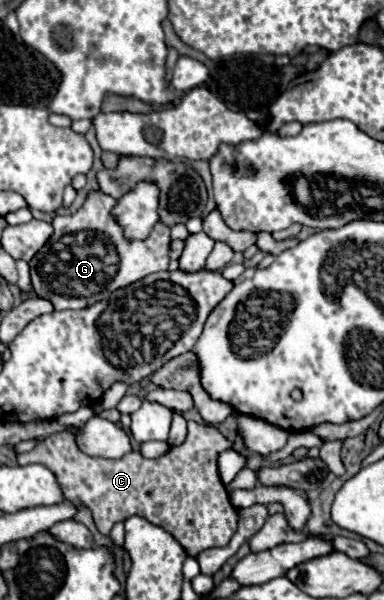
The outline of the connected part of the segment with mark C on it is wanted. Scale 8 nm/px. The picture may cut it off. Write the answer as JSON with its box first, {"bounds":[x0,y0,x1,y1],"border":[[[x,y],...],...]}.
{"bounds":[18,421,238,559],"border":[[[190,421],[186,441],[170,447],[168,453],[156,459],[146,459],[140,451],[132,451],[118,461],[90,457],[80,453],[74,435],[62,431],[44,437],[32,451],[20,453],[18,465],[46,465],[56,475],[64,497],[92,511],[102,535],[108,535],[126,517],[140,515],[166,529],[196,559],[204,549],[228,545],[238,525],[238,509],[230,503],[218,475],[218,455],[228,449],[232,449],[232,441],[218,427]]]}

